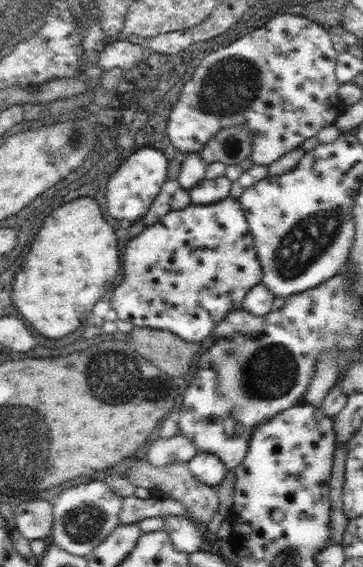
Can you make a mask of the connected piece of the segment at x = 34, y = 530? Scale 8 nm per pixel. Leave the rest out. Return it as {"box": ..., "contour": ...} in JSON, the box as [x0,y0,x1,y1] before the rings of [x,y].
{"box":[16,499,53,539],"contour":[[[34,499],[16,507],[16,529],[26,539],[49,539],[53,526],[53,501]]]}

